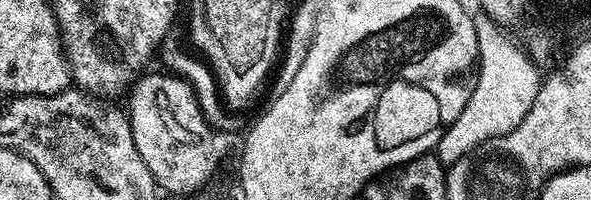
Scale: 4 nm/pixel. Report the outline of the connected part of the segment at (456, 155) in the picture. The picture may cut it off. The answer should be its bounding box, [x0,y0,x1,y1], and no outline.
[435,19,538,163]

